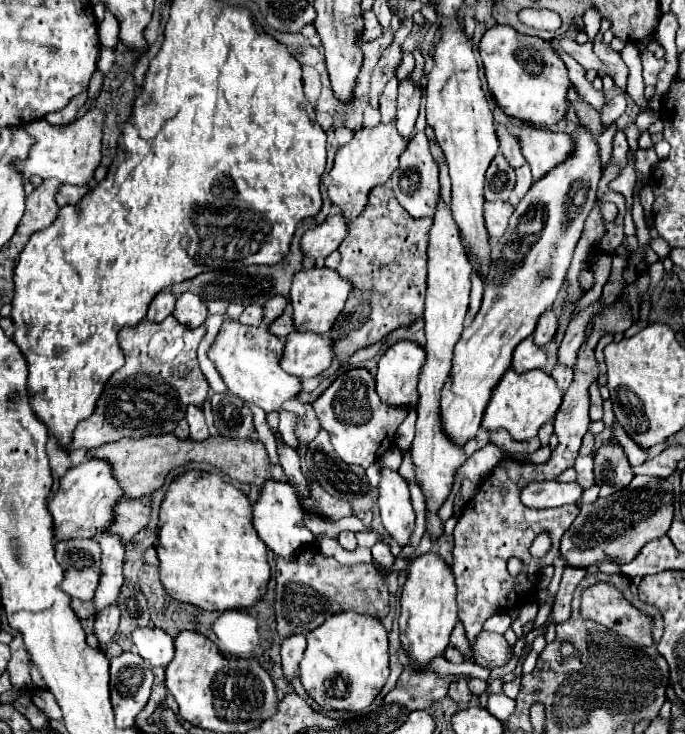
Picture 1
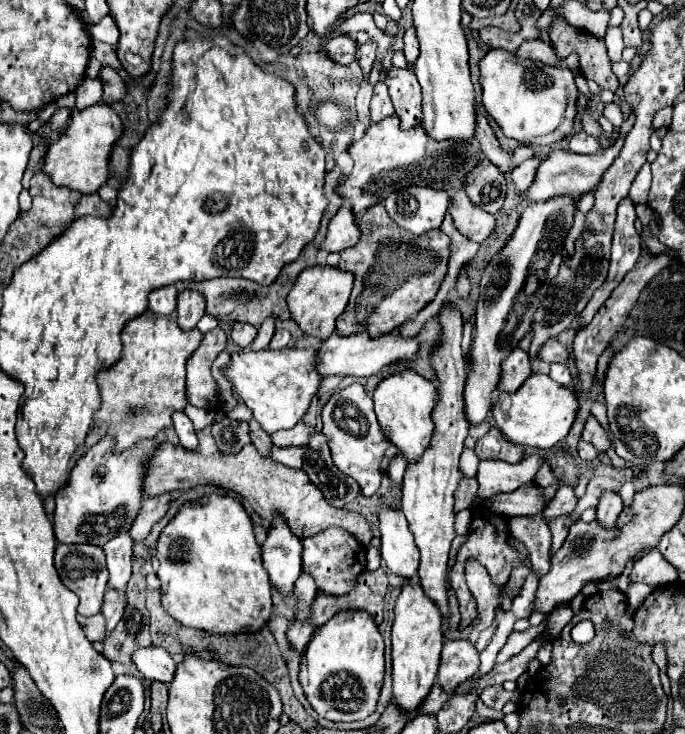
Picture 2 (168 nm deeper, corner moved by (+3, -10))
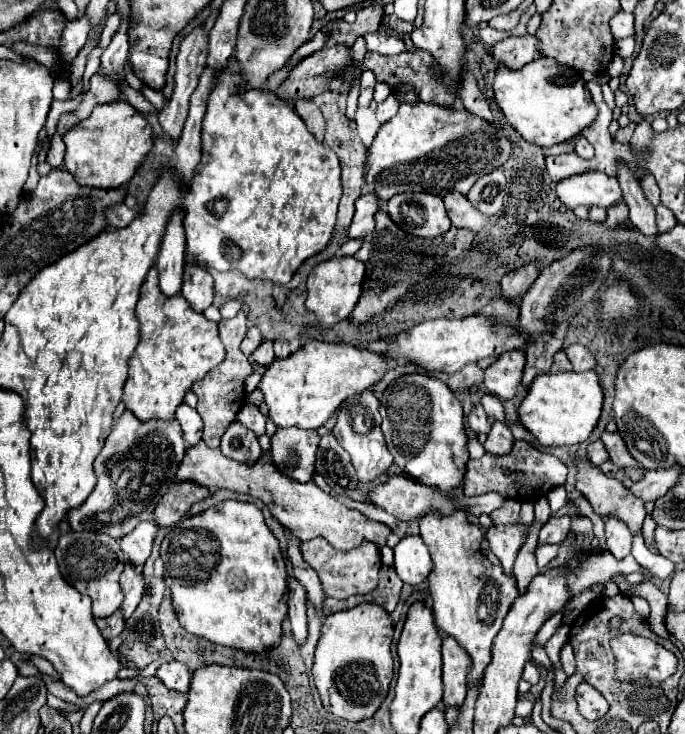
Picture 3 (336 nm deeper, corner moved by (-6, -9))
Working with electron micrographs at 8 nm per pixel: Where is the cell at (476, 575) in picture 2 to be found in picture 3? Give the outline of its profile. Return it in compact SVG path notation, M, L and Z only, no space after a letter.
M464 511L452 515L426 515L420 519L420 537L430 551L432 571L428 575L432 595L432 615L436 627L454 637L470 655L472 667L468 671L468 689L478 683L490 663L492 641L498 635L502 621L518 597L516 579L506 575L502 563L490 551L482 531L472 525Z

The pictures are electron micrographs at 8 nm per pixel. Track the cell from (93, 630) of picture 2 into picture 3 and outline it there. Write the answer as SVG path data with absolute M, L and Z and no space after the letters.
M116 611L108 619L96 619L96 625L98 625L102 637L106 641L110 641L112 637L116 637L124 631L124 615L122 615L122 611Z

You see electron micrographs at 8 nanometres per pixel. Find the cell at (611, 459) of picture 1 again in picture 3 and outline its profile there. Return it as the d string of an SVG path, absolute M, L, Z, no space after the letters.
M606 519L606 545L616 559L624 559L630 555L632 533L628 531L628 527L624 527L624 523L620 523L620 519Z

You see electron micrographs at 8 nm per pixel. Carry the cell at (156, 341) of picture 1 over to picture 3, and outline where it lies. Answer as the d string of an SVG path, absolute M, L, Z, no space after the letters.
M156 267L148 271L142 283L140 301L136 305L136 317L140 321L142 333L140 333L140 343L128 361L128 379L124 383L122 401L126 409L130 409L140 421L174 419L174 411L182 403L184 393L192 387L192 383L202 379L210 369L218 367L224 361L224 345L220 343L220 337L218 337L218 325L214 321L208 321L202 313L194 311L182 293L164 295L158 287Z

